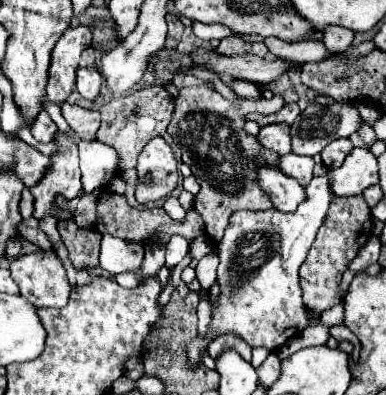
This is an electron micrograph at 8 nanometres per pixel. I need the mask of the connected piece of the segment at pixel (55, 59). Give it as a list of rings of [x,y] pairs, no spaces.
[[[85,25],[69,27],[61,41],[55,45],[49,67],[47,101],[63,105],[75,87],[75,71],[79,67],[81,53],[91,45],[91,31]]]

